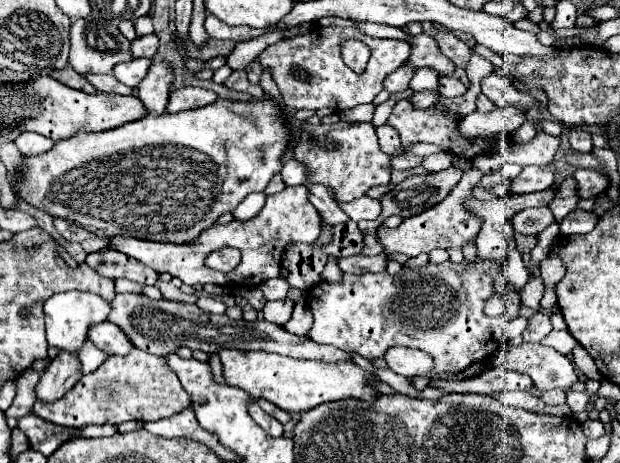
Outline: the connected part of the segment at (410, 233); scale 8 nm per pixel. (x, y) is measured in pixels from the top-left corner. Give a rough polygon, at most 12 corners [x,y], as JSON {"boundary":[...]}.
{"boundary":[[463,172],[449,196],[395,230],[381,226],[383,252],[407,256],[475,242],[479,220],[463,196],[483,178]]}

